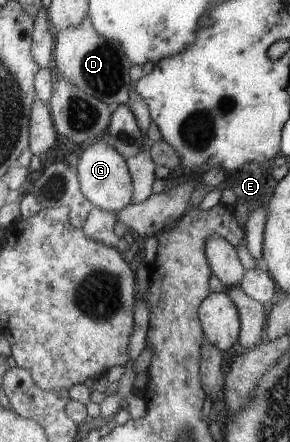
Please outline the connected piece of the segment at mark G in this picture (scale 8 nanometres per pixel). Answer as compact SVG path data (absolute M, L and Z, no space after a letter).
M95 141L95 144L86 145L80 156L73 161L82 195L93 207L116 213L131 204L134 194L132 178L121 153L113 150L112 146Z

